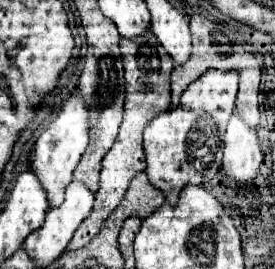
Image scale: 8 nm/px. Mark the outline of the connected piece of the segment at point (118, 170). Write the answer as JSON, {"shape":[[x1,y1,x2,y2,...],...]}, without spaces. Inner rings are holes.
{"shape":[[145,31,141,37,121,39,119,47,121,47,123,67,125,67,125,113,123,113,123,123,121,123,121,129,119,129,119,135,117,135,113,147,103,157,101,183,99,183,99,191,95,193,93,211,81,223,81,227,75,231,75,235,69,241,67,249,79,249,85,243,89,243,99,233,101,223,121,203,131,179,139,171,145,169,145,155,143,155,145,151,143,151,143,139,141,139,141,133,143,133,145,125,155,117,155,113,165,111,171,105,169,73,175,65,173,65,173,59,165,53,163,45,157,41,157,37,153,37,151,31]]}

